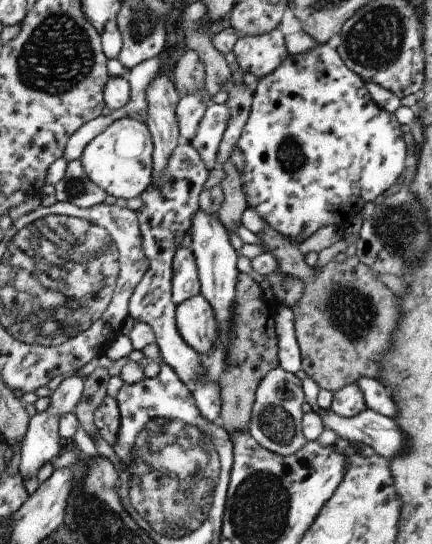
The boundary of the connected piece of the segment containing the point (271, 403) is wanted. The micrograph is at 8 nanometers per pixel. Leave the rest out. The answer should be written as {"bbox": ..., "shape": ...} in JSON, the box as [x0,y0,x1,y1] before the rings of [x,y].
{"bbox":[249,366,307,456],"shape":[[[278,366],[264,377],[257,390],[249,431],[256,440],[272,452],[282,456],[295,455],[307,445],[303,433],[304,388],[297,374],[286,372]]]}

